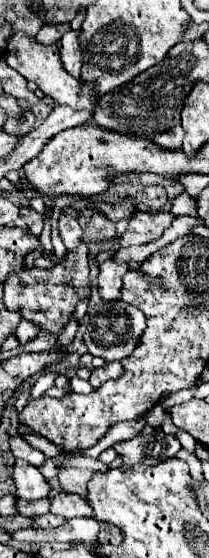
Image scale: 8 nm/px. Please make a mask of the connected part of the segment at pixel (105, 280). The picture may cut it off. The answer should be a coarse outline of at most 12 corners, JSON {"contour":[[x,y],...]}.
{"contour":[[113,260],[99,264],[103,300],[121,298],[121,278],[129,268]]}

